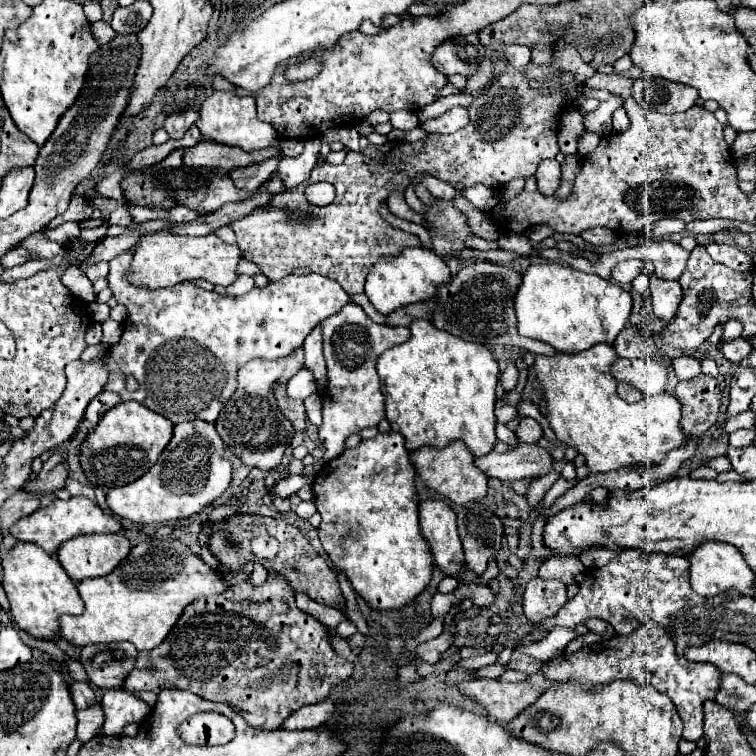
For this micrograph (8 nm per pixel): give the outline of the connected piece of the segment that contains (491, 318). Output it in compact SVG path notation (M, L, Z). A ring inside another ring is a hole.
M474 262L470 266L464 266L456 274L456 278L438 292L436 310L432 314L432 324L462 340L468 340L468 342L518 346L518 348L534 352L534 354L556 356L556 350L552 346L524 338L516 330L514 294L520 286L520 280L522 278L518 272L492 264L492 262Z

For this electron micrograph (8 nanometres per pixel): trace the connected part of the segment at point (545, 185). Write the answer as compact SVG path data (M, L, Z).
M544 160L538 166L536 172L536 180L538 180L538 190L544 196L552 196L560 184L560 162L556 160Z

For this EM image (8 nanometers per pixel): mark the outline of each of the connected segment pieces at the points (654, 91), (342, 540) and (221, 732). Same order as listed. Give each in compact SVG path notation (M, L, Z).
M644 76L634 82L632 98L646 110L656 110L662 114L678 114L686 112L696 104L698 90L664 78Z
M390 430L384 434L376 434L370 440L362 440L356 448L346 448L344 454L340 454L340 458L334 458L332 462L326 462L322 466L312 484L314 502L322 516L322 524L318 526L320 542L330 560L334 562L334 566L338 568L336 576L340 580L340 588L346 598L346 616L356 624L358 632L364 636L370 636L370 628L358 608L354 590L368 602L368 606L378 610L394 610L412 602L428 586L432 578L432 556L420 534L416 514L418 494L414 478L416 472L410 464L408 450L404 446L404 436Z
M202 712L185 720L178 733L184 742L200 746L228 744L234 738L232 720L218 712Z

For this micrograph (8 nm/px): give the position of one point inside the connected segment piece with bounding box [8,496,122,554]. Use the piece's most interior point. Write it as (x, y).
(48, 527)

